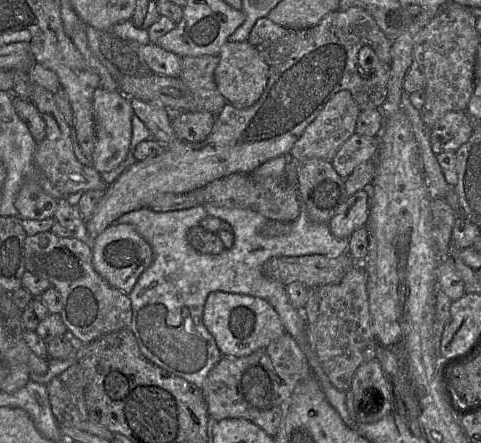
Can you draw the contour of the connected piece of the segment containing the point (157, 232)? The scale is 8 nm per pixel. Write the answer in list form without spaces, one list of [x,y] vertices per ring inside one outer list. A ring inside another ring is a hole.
[[[302,200],[299,216],[286,223],[289,225],[287,232],[277,236],[263,236],[261,230],[268,220],[270,219],[247,208],[206,204],[168,212],[142,208],[125,213],[113,223],[131,225],[153,251],[152,263],[128,294],[132,308],[129,329],[135,335],[141,353],[149,361],[202,390],[209,372],[223,357],[203,322],[206,300],[215,291],[249,295],[267,301],[293,339],[306,329],[303,311],[297,310],[290,303],[285,285],[263,273],[263,265],[276,257],[338,257],[348,253],[349,238],[335,237],[327,223],[312,222]],[[208,215],[227,222],[234,230],[233,246],[225,248],[218,255],[200,254],[187,241],[187,231],[199,225]]]

